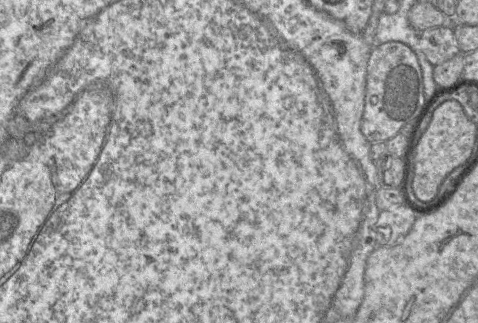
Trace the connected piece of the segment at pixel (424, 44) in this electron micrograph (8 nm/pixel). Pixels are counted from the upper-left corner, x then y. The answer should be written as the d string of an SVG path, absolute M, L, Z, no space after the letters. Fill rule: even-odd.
M437 26L419 34L420 48L433 65L441 64L461 53L453 28Z

